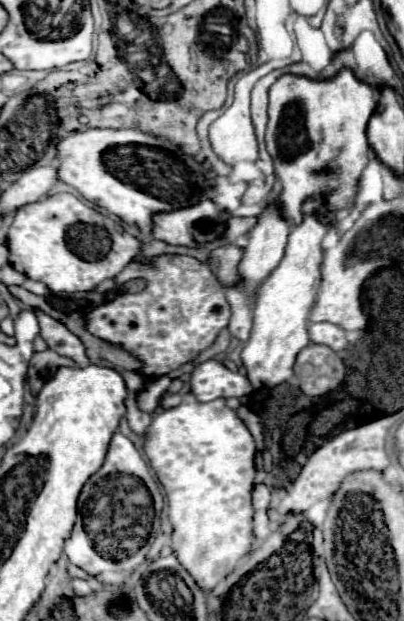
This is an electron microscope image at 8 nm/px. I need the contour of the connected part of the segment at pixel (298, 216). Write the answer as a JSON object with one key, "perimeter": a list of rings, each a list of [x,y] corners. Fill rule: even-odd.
{"perimeter":[[[343,69],[333,81],[313,81],[297,75],[283,75],[269,89],[269,123],[265,145],[273,157],[279,189],[273,205],[285,221],[299,225],[303,221],[303,203],[317,199],[323,207],[317,211],[321,223],[335,221],[337,213],[347,209],[359,189],[361,173],[369,163],[369,143],[365,137],[367,121],[375,111],[375,91]]]}

